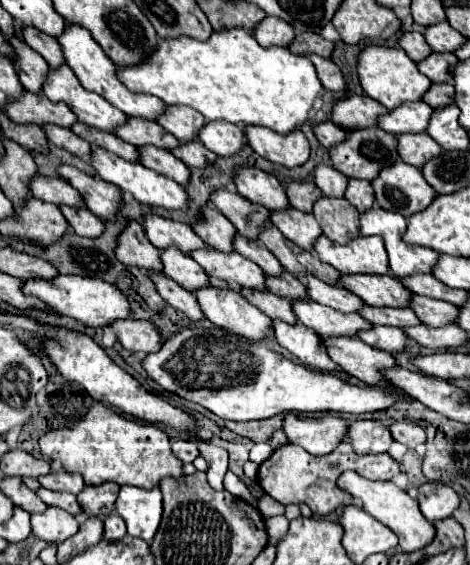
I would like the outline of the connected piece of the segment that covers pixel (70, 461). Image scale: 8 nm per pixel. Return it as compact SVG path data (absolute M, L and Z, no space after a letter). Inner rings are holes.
M94 403L92 411L76 427L52 429L42 435L40 451L50 459L60 459L66 471L80 473L86 485L114 481L118 485L152 489L164 477L182 477L182 463L172 455L170 439L160 427L126 419L104 403Z

